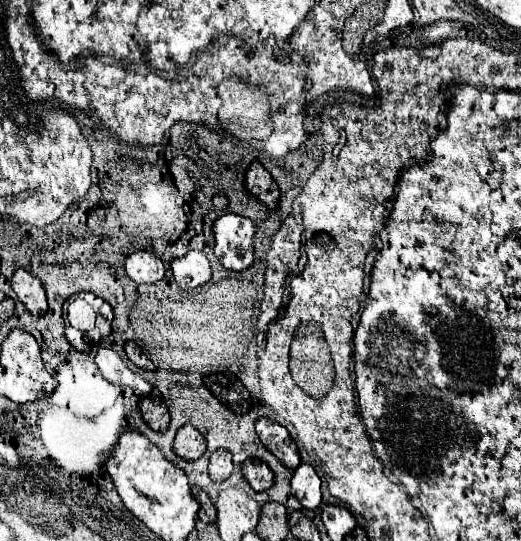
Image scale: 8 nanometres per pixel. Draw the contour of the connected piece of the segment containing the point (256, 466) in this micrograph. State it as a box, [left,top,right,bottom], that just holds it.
[240,459,274,493]

